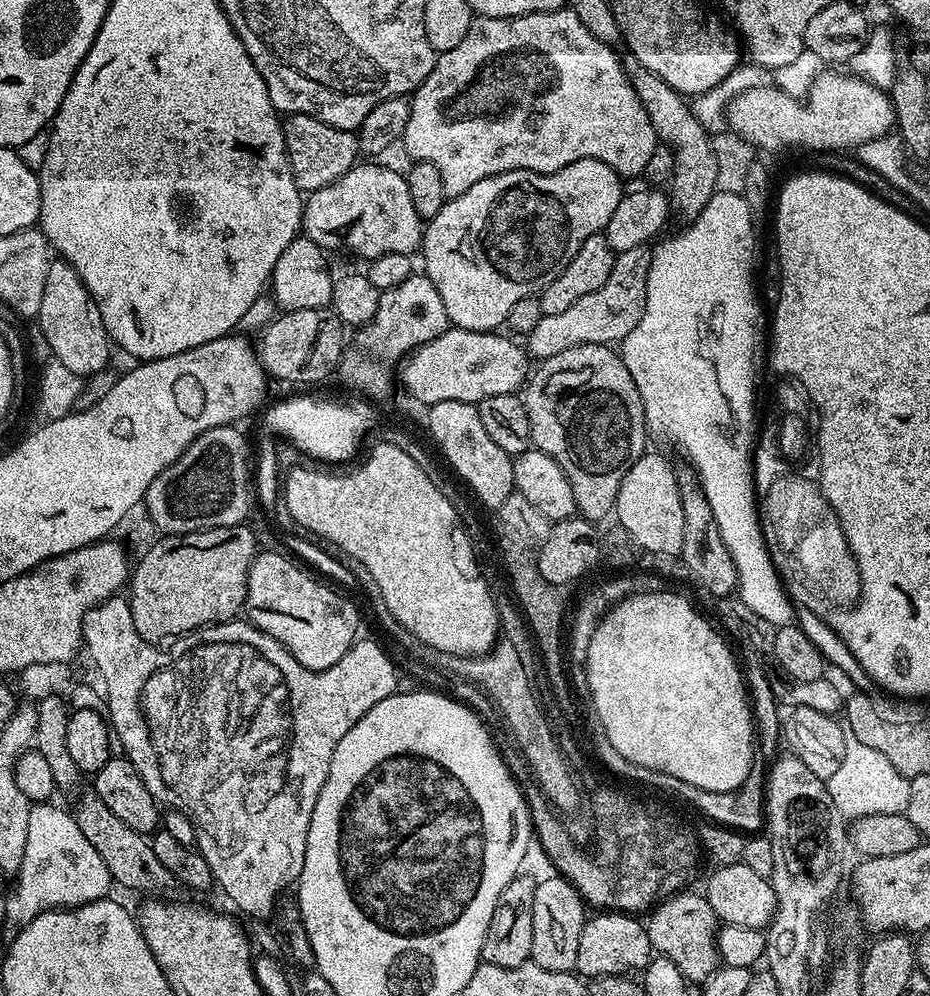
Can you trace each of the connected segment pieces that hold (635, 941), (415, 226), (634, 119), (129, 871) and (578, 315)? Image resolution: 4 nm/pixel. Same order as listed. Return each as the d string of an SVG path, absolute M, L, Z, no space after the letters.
M610 911L596 914L593 920L592 917L585 919L582 938L578 938L578 962L575 971L581 977L591 978L606 974L623 976L643 970L654 953L647 927L636 920L639 919L635 915Z
M360 162L342 178L330 186L319 188L307 197L302 221L303 235L313 240L320 248L345 248L356 256L368 256L374 261L382 254L406 254L412 256L421 247L424 239L425 221L420 219L418 210L414 210L414 201L410 198L407 179L392 168L383 168L380 162Z
M561 6L552 12L531 12L510 18L476 16L470 30L466 30L466 38L462 38L454 50L439 53L434 70L430 70L430 74L411 93L410 118L406 122L403 144L413 161L434 162L434 166L438 166L438 171L442 173L442 186L446 186L446 194L451 198L470 190L470 186L474 186L474 182L482 182L482 178L507 172L557 172L579 160L606 162L606 166L613 168L621 178L636 176L639 172L641 175L647 169L650 154L654 154L658 141L654 126L650 126L650 118L646 118L646 110L642 110L642 102L638 102L638 94L634 94L634 86L624 73L617 49L598 42L598 38L582 26L578 14L571 12L567 6Z
M85 791L78 803L80 809L74 812L78 828L98 850L98 855L106 862L106 868L117 885L120 883L132 892L145 892L143 895L148 898L168 898L172 891L177 891L174 874L170 874L170 870L166 870L166 866L154 858L154 850L145 833L130 830L122 818L114 818L114 810L106 810L106 802L99 800L95 791Z
M647 247L635 248L619 253L610 270L610 278L598 286L590 294L578 298L574 306L562 310L562 314L550 314L540 319L534 330L526 333L526 351L529 357L543 362L562 350L570 350L570 346L579 344L615 345L623 342L638 326L638 318L642 318L646 306L646 274L650 252Z

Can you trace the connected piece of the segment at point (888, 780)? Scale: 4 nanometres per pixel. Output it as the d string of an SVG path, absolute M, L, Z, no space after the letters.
M845 727L846 758L842 766L827 780L828 793L834 806L845 818L859 818L874 814L907 813L910 802L910 779L894 768L886 754L878 754L871 746L865 746L854 734L854 730Z

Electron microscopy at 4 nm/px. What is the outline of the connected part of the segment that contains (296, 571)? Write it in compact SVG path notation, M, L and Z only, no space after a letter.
M261 551L252 560L248 571L248 593L244 599L246 619L258 630L270 634L270 638L282 642L304 668L315 672L326 670L342 659L356 643L361 609L347 595L321 582L281 552Z

